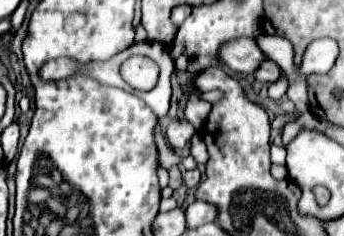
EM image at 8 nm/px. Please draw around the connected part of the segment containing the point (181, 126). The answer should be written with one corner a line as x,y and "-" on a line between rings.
173,119
165,129
165,135
173,149
183,149
195,133
197,133
197,129
191,127
191,123
187,123
187,119

